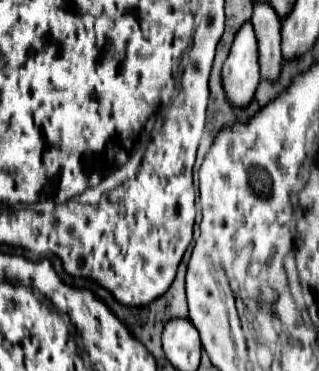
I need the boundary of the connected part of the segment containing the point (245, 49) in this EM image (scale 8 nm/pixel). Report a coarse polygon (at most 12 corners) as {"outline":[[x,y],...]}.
{"outline":[[251,21],[235,35],[223,87],[245,107],[259,85],[259,45]]}

